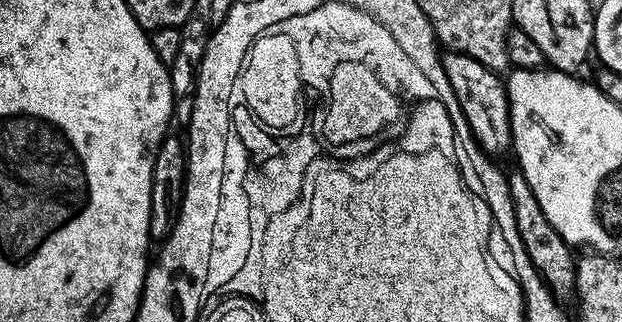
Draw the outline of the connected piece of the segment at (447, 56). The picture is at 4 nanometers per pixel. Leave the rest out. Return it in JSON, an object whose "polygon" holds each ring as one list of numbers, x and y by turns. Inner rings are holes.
{"polygon":[[445,50,440,60,442,69,446,69,450,89,454,89,454,97,458,97,458,105,462,113,466,113,466,121,470,125,472,136,480,144,480,150,485,155,493,157,509,154,512,151,512,126,505,80,497,72,486,69,482,61,474,61,474,57,466,57,466,53]]}

